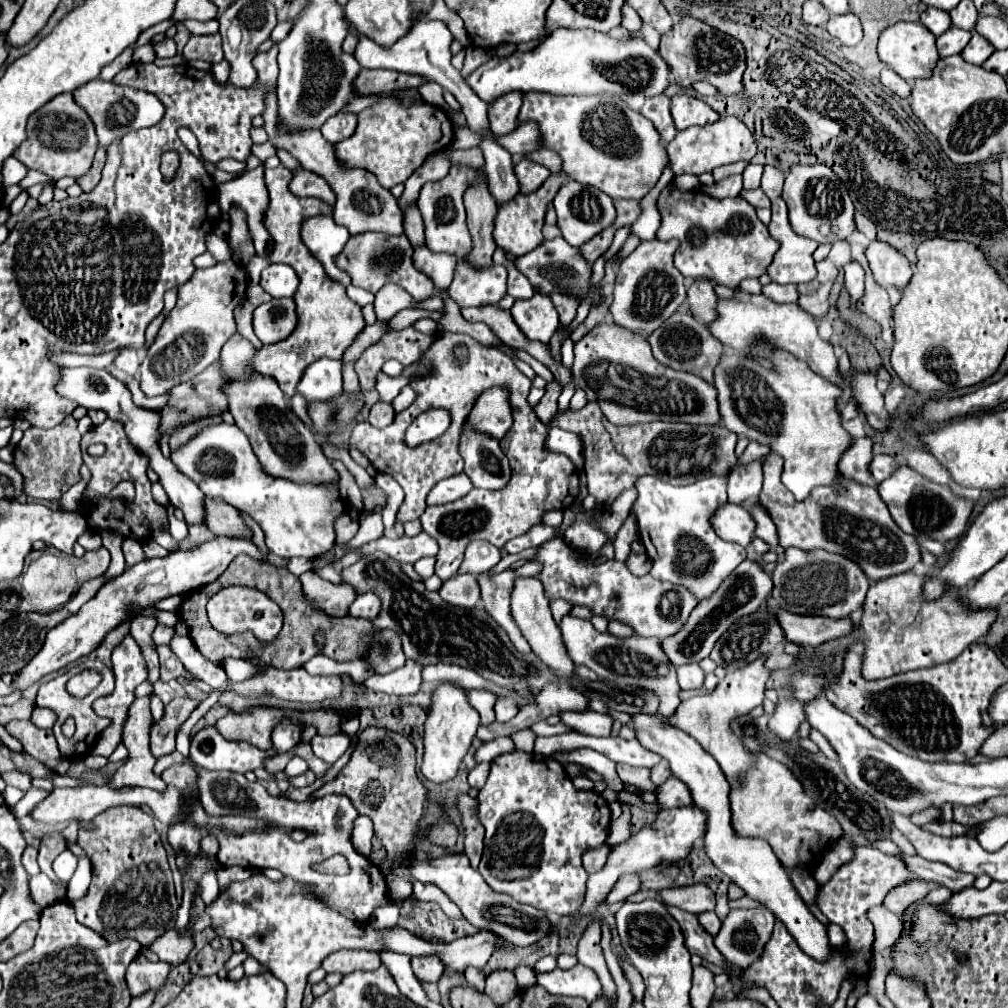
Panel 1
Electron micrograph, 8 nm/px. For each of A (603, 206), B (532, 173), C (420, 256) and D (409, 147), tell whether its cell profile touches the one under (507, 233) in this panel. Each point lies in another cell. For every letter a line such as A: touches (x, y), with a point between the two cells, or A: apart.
A: touches (557, 190)
B: touches (537, 189)
C: apart
D: apart

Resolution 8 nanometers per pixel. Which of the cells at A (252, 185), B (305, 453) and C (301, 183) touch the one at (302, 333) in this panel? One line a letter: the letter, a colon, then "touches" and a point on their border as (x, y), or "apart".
A: touches (265, 213)
B: touches (267, 375)
C: touches (306, 196)

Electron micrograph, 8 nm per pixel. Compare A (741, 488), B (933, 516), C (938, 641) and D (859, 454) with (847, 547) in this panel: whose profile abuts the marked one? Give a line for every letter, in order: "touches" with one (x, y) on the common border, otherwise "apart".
A: touches (762, 479)
B: touches (893, 518)
C: touches (890, 576)
D: touches (857, 481)

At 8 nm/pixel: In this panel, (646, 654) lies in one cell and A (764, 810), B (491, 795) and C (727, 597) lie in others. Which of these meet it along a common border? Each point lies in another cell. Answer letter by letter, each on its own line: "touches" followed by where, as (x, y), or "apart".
A: touches (673, 713)
B: apart
C: touches (665, 654)

